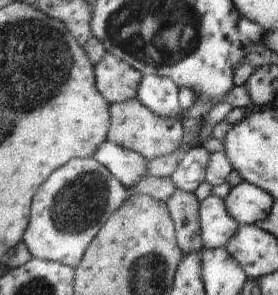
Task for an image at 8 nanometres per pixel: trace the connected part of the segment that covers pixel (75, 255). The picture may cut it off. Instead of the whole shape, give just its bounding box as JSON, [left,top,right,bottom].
[23,157,129,267]

